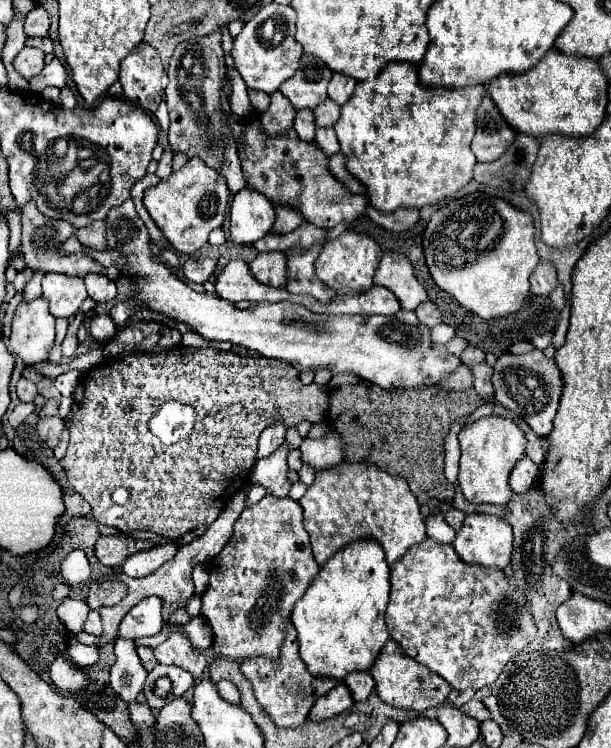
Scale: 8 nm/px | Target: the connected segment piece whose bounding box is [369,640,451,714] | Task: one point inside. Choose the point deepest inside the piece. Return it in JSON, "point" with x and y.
{"point":[399,681]}

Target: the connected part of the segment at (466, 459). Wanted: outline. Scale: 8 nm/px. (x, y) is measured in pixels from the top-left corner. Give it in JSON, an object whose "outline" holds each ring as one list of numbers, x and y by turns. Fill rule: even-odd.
{"outline":[[487,416,479,418,473,424,467,424,459,432,461,444,461,460,457,482,463,490,463,496,471,504,501,504,507,506,511,502,513,490,509,486,509,474,517,460,525,456,525,434,507,418]]}

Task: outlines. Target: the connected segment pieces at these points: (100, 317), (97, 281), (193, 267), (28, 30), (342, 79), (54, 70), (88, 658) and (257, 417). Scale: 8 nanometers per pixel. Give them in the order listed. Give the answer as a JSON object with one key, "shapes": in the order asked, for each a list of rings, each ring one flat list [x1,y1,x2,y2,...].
{"shapes":[[[95,314,95,316,91,316,89,328,91,328,93,338,95,338,97,342,103,342,103,344,109,342,109,340,115,336,115,332,117,332,117,326,115,326,115,322,111,320,109,314]],[[89,274,89,276,85,278,85,284,87,284,89,298,93,298,95,302,113,300,115,294,117,294,115,282,111,282,109,278,105,278,105,276,101,276,101,274]],[[191,258,183,264,183,274,189,282,203,284,215,272,215,266,217,266,217,258,203,258,203,260]],[[35,6,25,20,25,34,27,36,47,36,49,30,49,16,45,12,45,8]],[[333,74,333,78,331,78,331,82,329,82,329,98,333,100,333,102,337,102,339,106,343,106,349,98,351,98,351,94,353,94,353,90,355,90,355,80,349,80,349,76,341,76,341,74]],[[53,58,49,64,45,64,45,68,37,76,33,76,31,80,27,80,27,84,29,84,29,90,31,92,41,94,47,86,63,88,65,86,65,80,67,80,65,66,57,58]],[[71,638,69,648,67,648,67,658,73,660,79,668,87,668,99,660,99,648,81,644,77,638]],[[177,346,169,352,159,352,159,354,127,354,117,360,105,360,91,370,83,372,79,378,79,384,73,392,73,408,65,418,65,426,69,430,69,448,65,458,61,460,67,478,93,508,93,516,99,524,113,526,119,532,133,532,133,530,149,530,159,536,173,536,181,538,183,534,191,532,199,524,213,524,217,516,223,512,227,502,245,486,251,468,255,464,255,450,257,450,257,440,269,424,283,422,285,426,297,426,303,420,309,422,321,422,325,420,329,408,329,390,325,386,317,384,301,384,299,372,285,362,279,360,265,360,263,356,239,356,233,352,217,352,213,348,187,348,187,346]]]}

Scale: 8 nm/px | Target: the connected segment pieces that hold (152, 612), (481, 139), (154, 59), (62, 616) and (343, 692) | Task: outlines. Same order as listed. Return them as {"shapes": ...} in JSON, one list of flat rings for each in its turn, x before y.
{"shapes":[[[147,596,139,604,135,604,121,620,117,628,117,638,129,638,137,640,141,636,155,636,163,628,163,618,161,618,161,598,157,596]],[[489,94,483,96,477,108,477,130,471,142,471,150,477,162,493,162,497,160,509,144,515,140,515,132,509,124,505,124,503,116,495,108]],[[145,42,121,62,119,82,123,88,123,96,149,114,155,114,163,100,161,78,161,58,157,50]],[[65,598,59,606,57,606,57,616,59,620,67,626,69,632,79,634,83,632,83,624,87,620,87,612,89,606,85,600,77,600,77,598]],[[337,684,333,690,329,690,325,696,321,696,311,712,309,712,309,720,313,722,323,722,327,718,333,718,337,714,341,714,343,710,353,706,353,698,349,696,349,690,345,688,345,684]]]}

